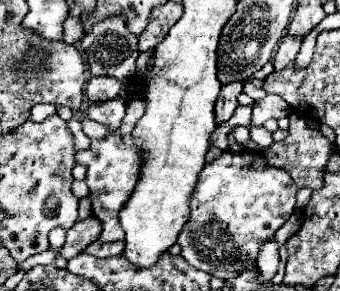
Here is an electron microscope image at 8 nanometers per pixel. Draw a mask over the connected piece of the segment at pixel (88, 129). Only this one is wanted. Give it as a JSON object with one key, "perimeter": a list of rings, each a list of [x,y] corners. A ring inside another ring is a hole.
{"perimeter":[[[150,56],[148,60],[148,70],[140,72],[132,78],[128,78],[126,88],[130,92],[130,98],[126,100],[126,116],[122,120],[122,124],[116,130],[104,128],[104,124],[98,124],[90,118],[82,118],[82,128],[84,134],[90,138],[90,148],[86,150],[78,150],[76,152],[76,162],[84,164],[88,168],[86,174],[86,184],[90,188],[90,200],[92,200],[92,212],[94,216],[102,222],[102,232],[98,236],[98,242],[118,242],[124,238],[124,232],[120,230],[120,222],[118,222],[118,212],[120,208],[126,204],[126,200],[132,196],[138,180],[140,180],[140,168],[142,168],[142,150],[140,146],[136,146],[132,130],[136,126],[136,122],[144,116],[146,110],[146,102],[144,102],[144,92],[152,80],[152,62],[154,58]]]}

